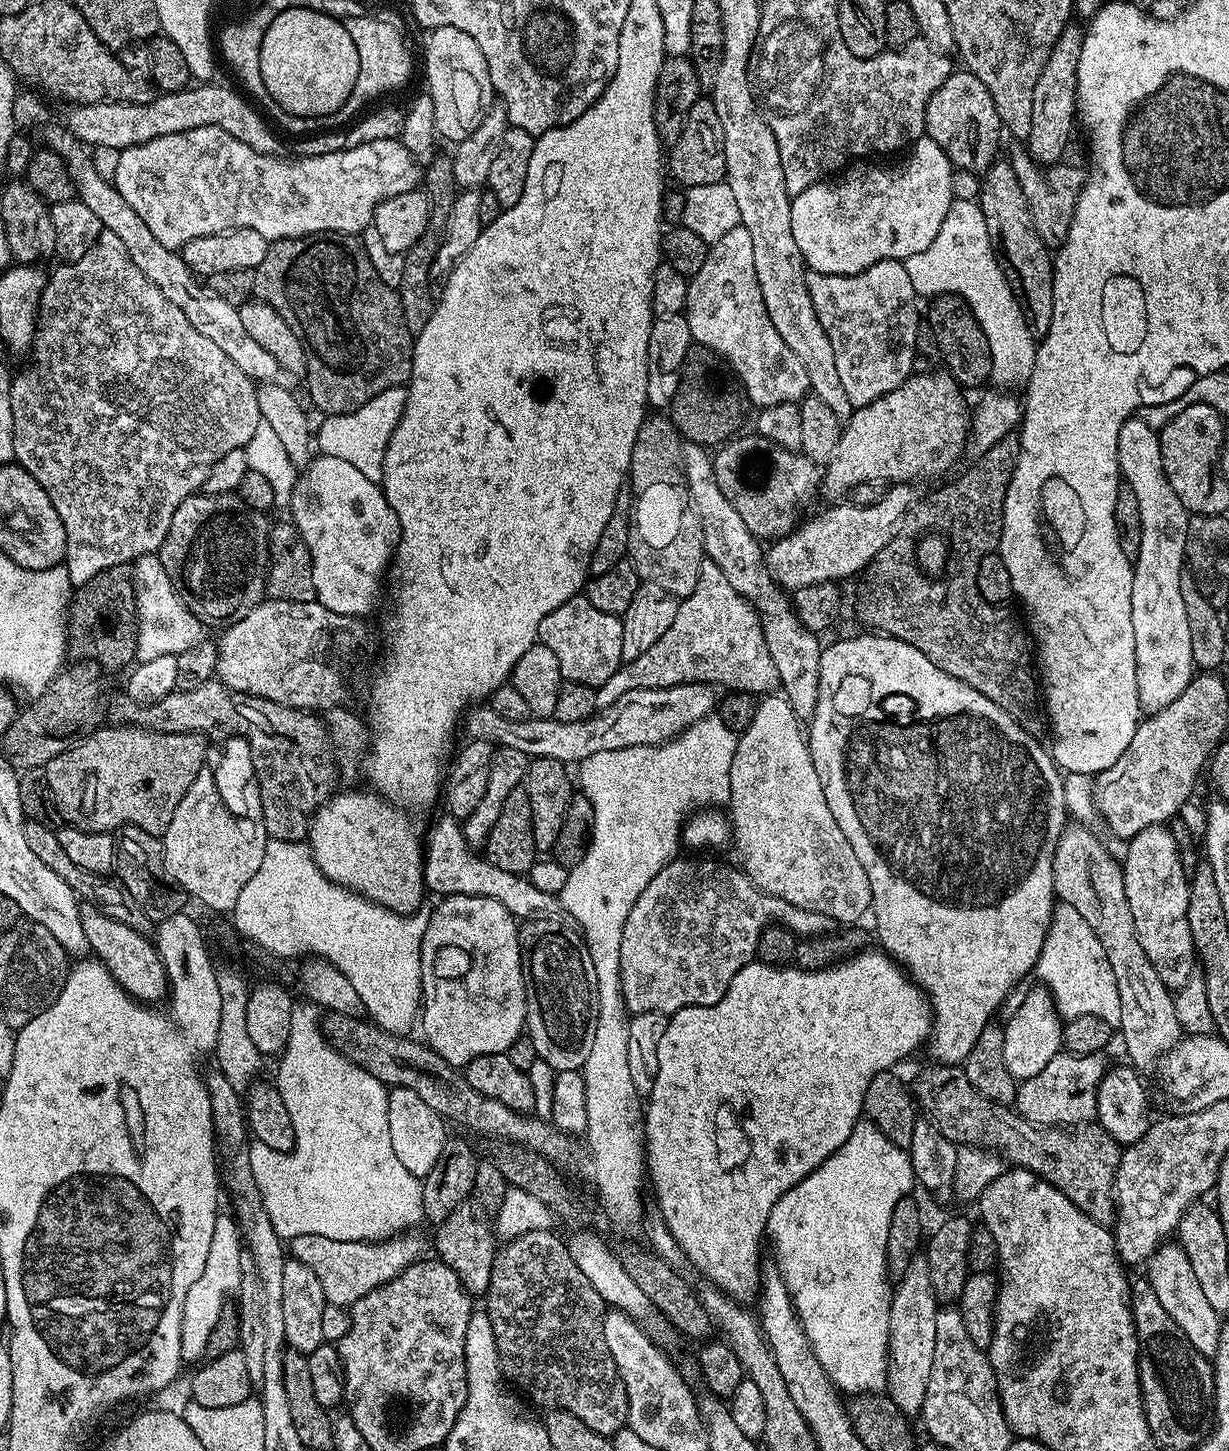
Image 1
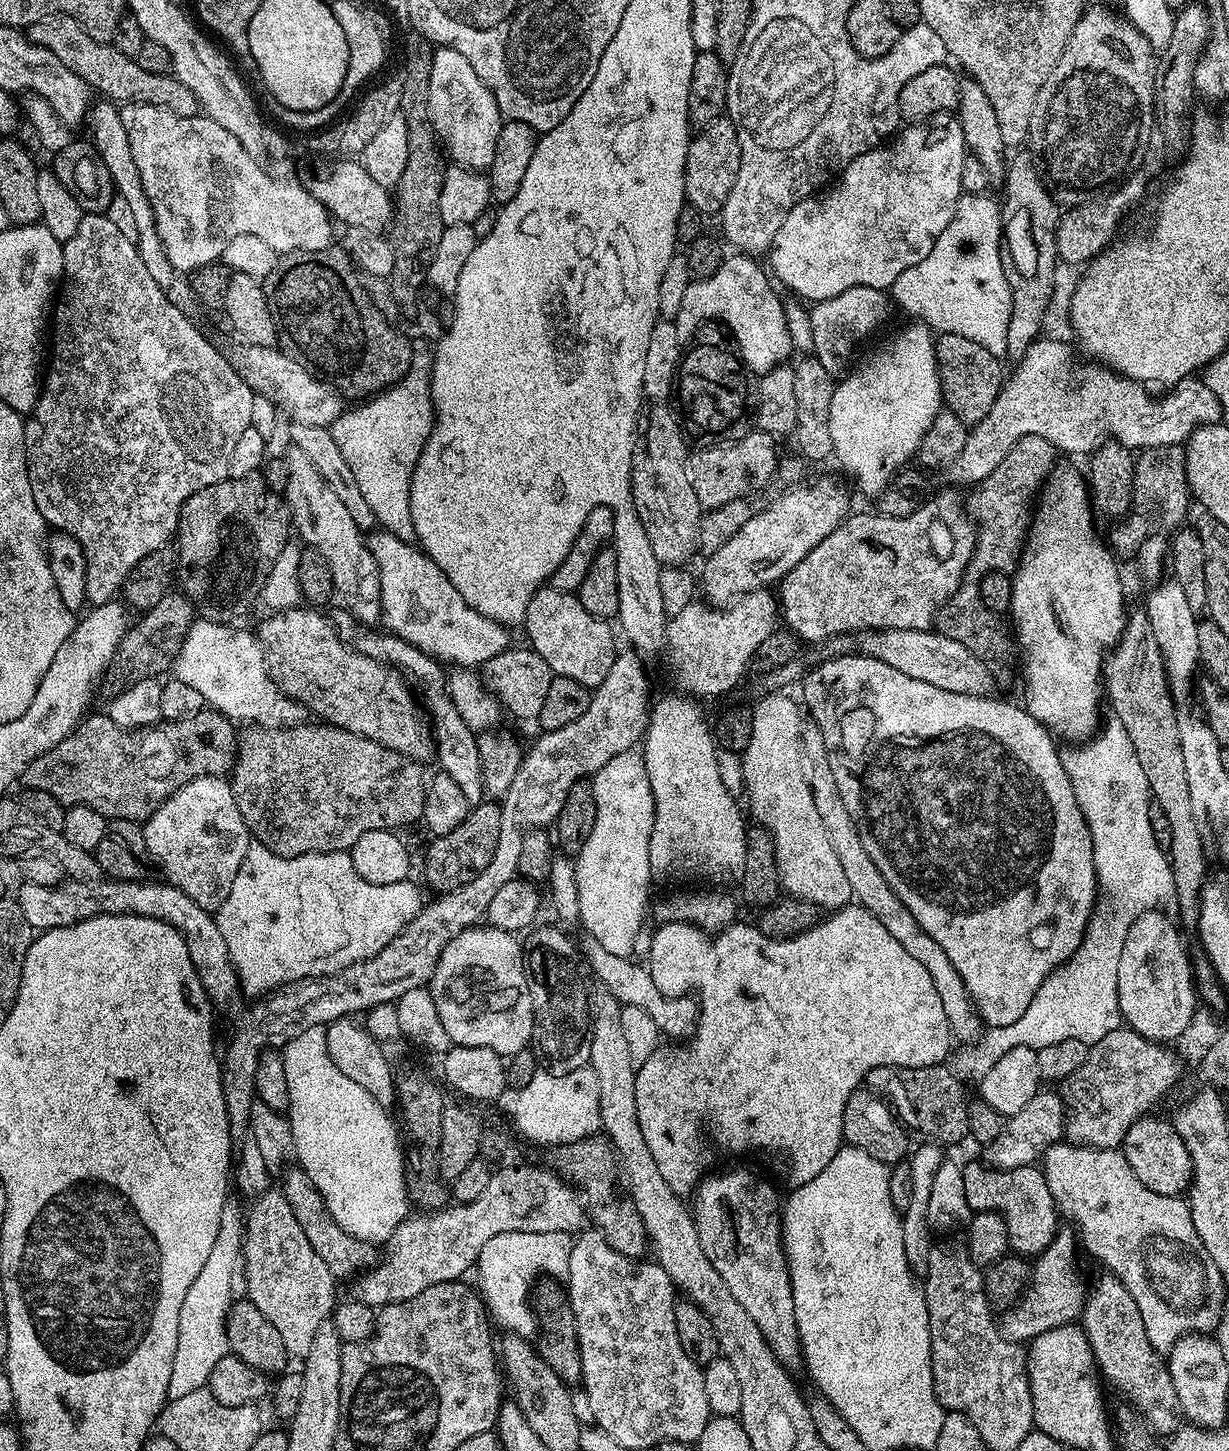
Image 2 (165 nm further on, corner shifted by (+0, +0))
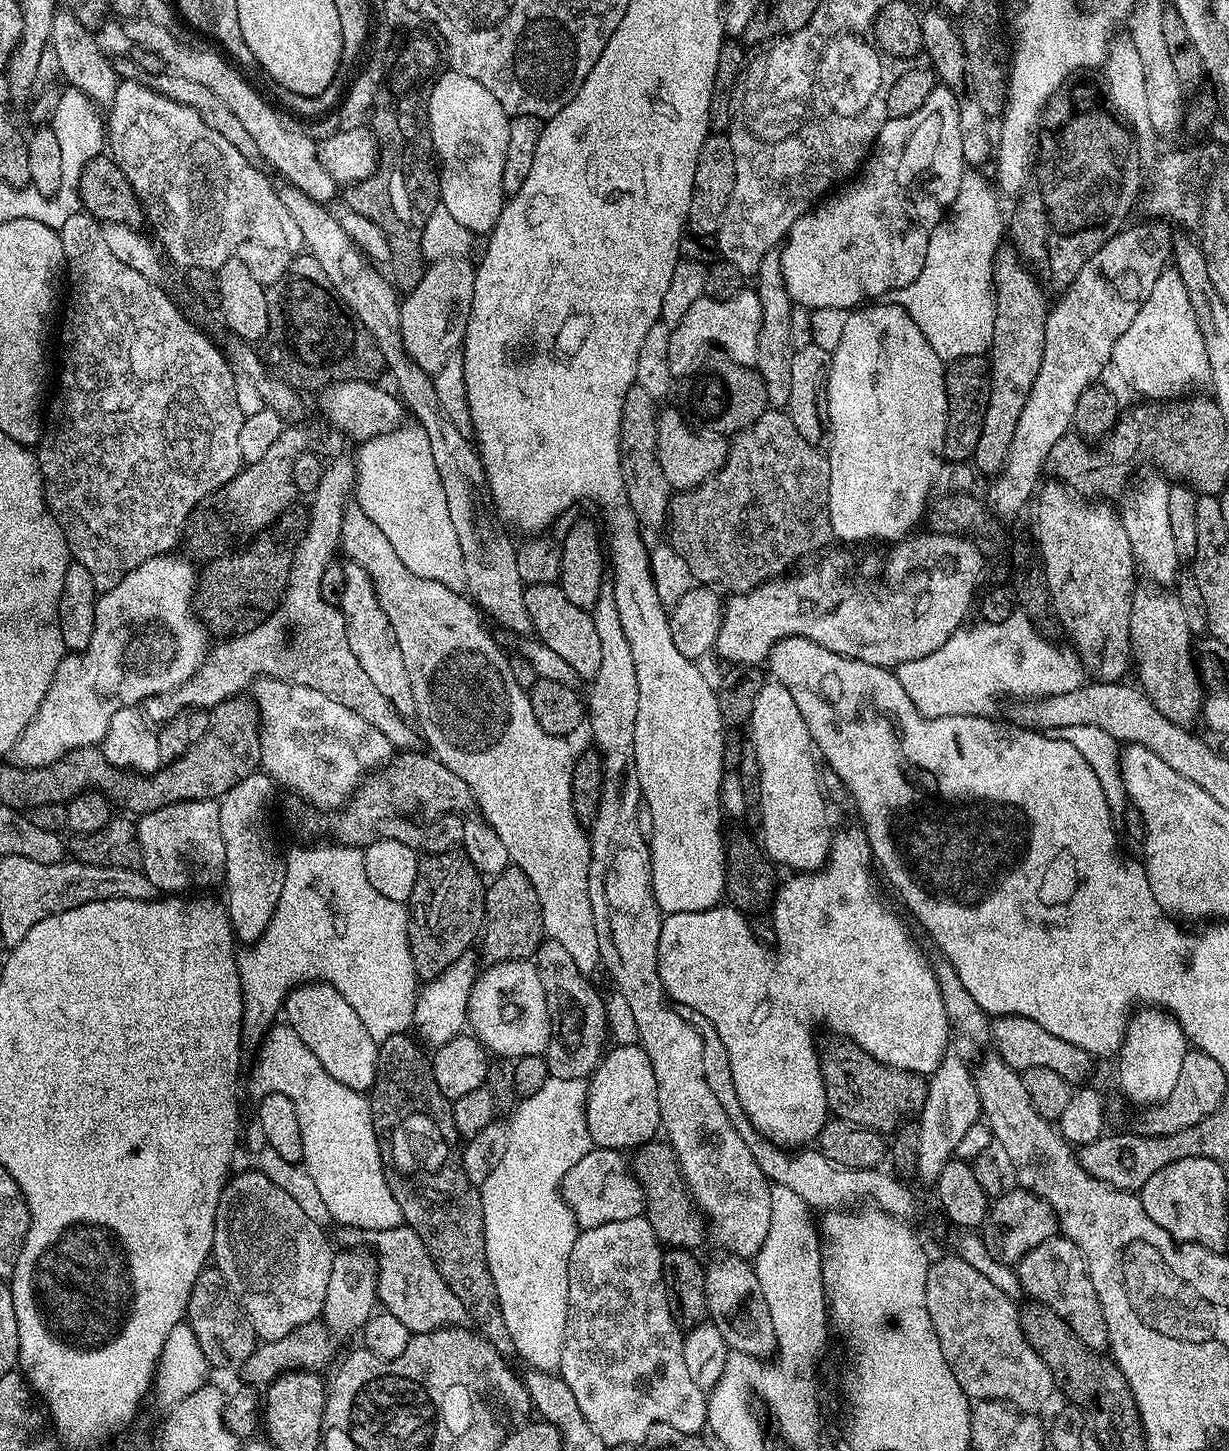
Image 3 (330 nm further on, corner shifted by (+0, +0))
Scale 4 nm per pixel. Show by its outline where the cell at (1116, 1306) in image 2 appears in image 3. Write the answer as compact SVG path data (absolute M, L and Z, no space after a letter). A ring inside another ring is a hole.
M1063 1234L1051 1236L1049 1240L1034 1246L1034 1250L1027 1252L1015 1265L1015 1270L1016 1275L1020 1278L1021 1289L1025 1293L1029 1292L1036 1299L1036 1302L1039 1302L1043 1307L1048 1308L1054 1314L1058 1314L1058 1318L1062 1318L1066 1322L1066 1326L1070 1326L1070 1330L1074 1330L1074 1334L1078 1334L1082 1343L1097 1350L1108 1348L1108 1327L1104 1321L1102 1306L1098 1302L1094 1282L1090 1282L1088 1277L1086 1258L1073 1240L1068 1239Z

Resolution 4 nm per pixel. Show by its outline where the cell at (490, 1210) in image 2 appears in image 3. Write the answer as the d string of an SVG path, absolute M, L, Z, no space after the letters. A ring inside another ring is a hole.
M593 1147L560 1180L560 1193L572 1208L577 1225L581 1229L606 1226L606 1222L622 1222L622 1218L644 1216L646 1205L644 1191L636 1175L632 1173L625 1153L615 1148Z

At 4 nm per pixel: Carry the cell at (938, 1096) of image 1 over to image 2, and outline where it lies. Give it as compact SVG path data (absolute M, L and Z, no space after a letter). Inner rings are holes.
M944 1064L921 1068L875 1068L866 1077L866 1084L876 1095L884 1097L894 1109L905 1129L921 1132L947 1146L970 1132L970 1103L964 1097L965 1085Z

